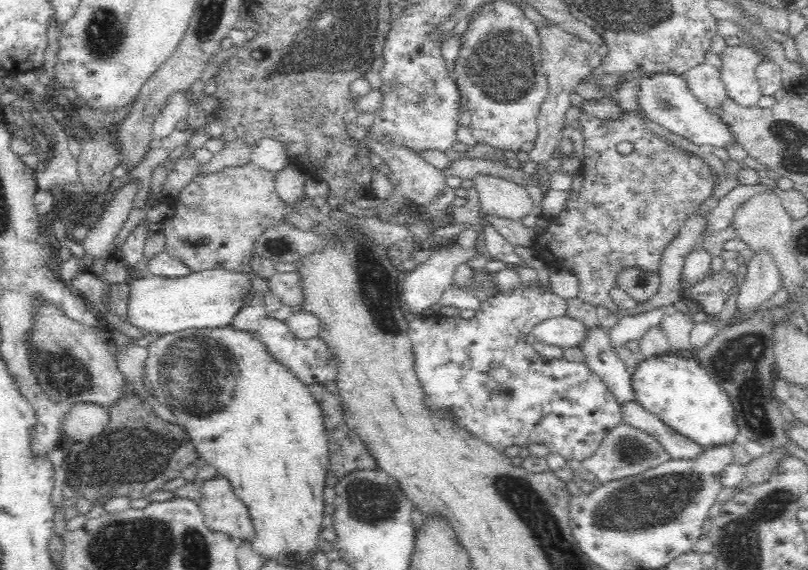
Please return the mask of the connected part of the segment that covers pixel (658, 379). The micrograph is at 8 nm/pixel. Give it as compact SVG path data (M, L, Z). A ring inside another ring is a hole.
M670 353L656 359L641 360L631 377L637 402L678 434L706 449L732 447L743 441L728 395L690 354Z

